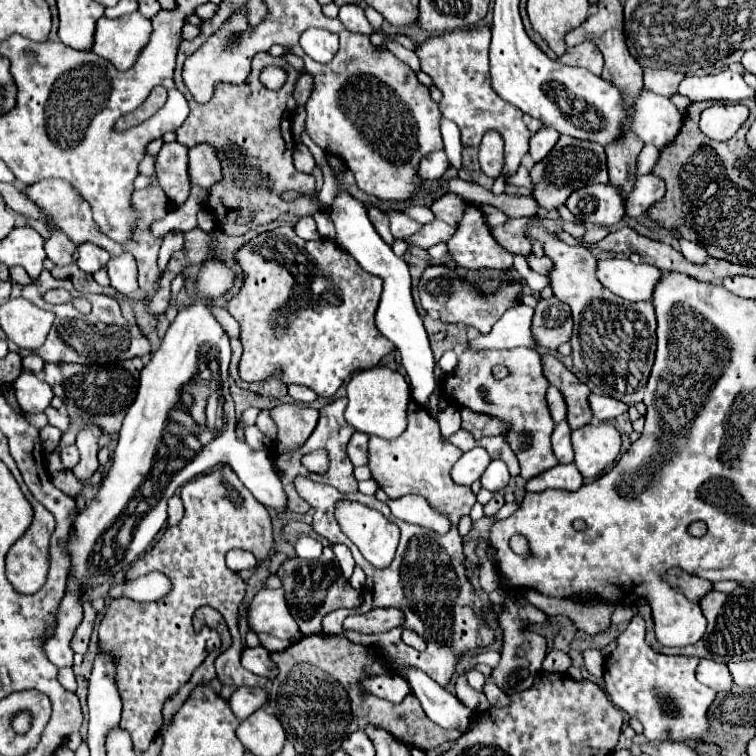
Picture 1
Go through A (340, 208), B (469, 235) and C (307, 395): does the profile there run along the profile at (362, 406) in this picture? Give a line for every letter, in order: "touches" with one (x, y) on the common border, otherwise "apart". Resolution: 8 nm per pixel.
A: touches (409, 388)
B: apart
C: apart

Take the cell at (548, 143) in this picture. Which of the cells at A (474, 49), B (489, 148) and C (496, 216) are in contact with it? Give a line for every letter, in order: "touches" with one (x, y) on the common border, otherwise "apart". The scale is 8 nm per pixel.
A: touches (528, 143)
B: apart
C: apart

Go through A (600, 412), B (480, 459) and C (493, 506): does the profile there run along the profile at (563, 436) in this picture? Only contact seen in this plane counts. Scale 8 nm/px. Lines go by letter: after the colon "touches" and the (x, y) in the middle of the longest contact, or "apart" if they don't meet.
A: apart
B: apart
C: apart

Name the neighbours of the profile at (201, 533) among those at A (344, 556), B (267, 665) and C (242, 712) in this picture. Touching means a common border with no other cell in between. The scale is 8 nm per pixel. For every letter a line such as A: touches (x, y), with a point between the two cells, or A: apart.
A: apart
B: touches (251, 671)
C: touches (253, 686)

